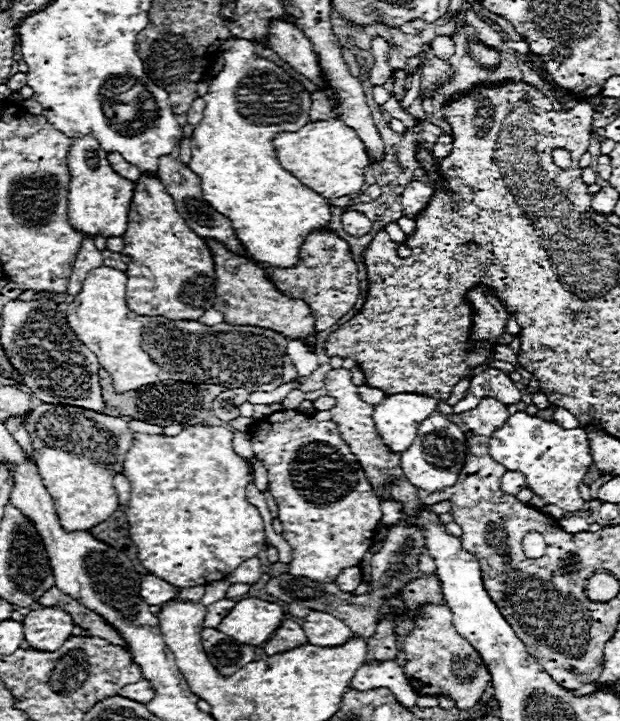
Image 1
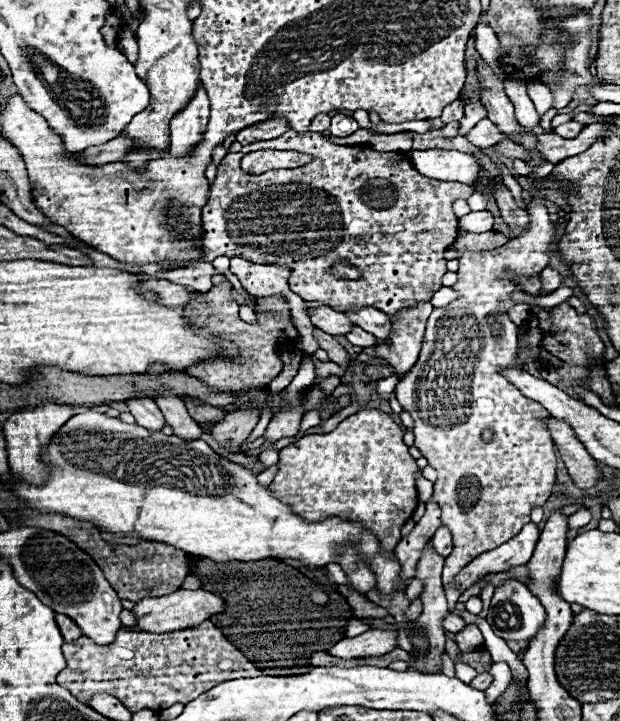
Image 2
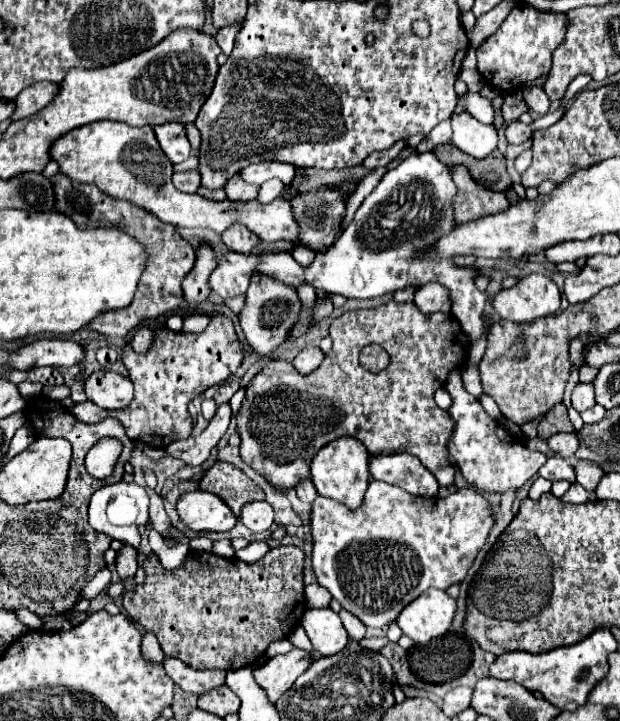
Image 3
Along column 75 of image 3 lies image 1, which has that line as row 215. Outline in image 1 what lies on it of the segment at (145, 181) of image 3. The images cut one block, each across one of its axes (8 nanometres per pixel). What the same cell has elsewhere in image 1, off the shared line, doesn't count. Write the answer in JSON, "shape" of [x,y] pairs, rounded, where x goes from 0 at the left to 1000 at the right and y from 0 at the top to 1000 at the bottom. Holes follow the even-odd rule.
{"shape":[[[232,244],[219,252],[219,266],[213,275],[206,319],[200,322],[200,355],[213,358],[206,366],[206,402],[203,402],[203,424],[226,438],[265,438],[271,444],[319,444],[332,430],[345,424],[345,361],[339,344],[332,344],[329,333],[313,325],[300,305],[284,294],[281,277],[265,264],[265,255],[255,244]]]}

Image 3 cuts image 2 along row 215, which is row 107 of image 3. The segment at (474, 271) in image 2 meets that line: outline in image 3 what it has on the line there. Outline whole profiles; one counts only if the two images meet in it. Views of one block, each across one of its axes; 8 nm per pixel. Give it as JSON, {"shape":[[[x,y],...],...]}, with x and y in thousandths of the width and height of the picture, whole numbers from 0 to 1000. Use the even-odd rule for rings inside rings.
{"shape":[[[855,119],[845,125],[845,139],[852,144],[852,150],[865,158],[881,158],[887,150],[887,139],[877,130],[877,125],[871,119]]]}

